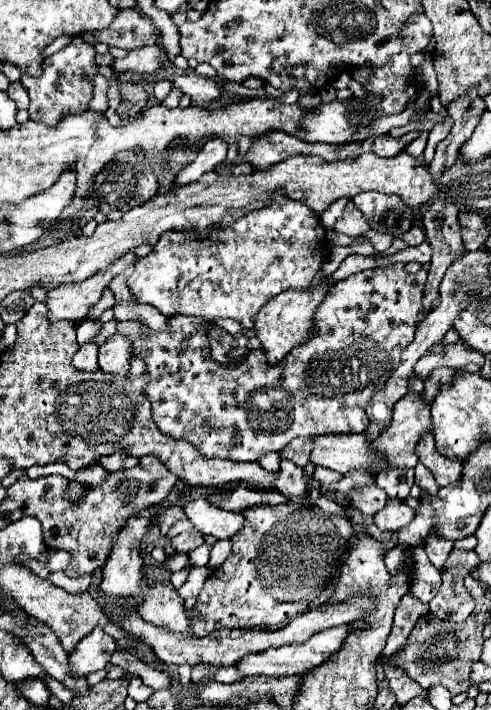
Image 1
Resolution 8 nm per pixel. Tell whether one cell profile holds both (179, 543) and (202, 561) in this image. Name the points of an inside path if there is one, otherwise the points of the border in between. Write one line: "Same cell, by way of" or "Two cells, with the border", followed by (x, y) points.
Two cells, with the border (190, 553), (191, 551), (197, 549), (197, 547), (200, 547), (201, 545), (203, 545), (203, 543), (205, 543)

